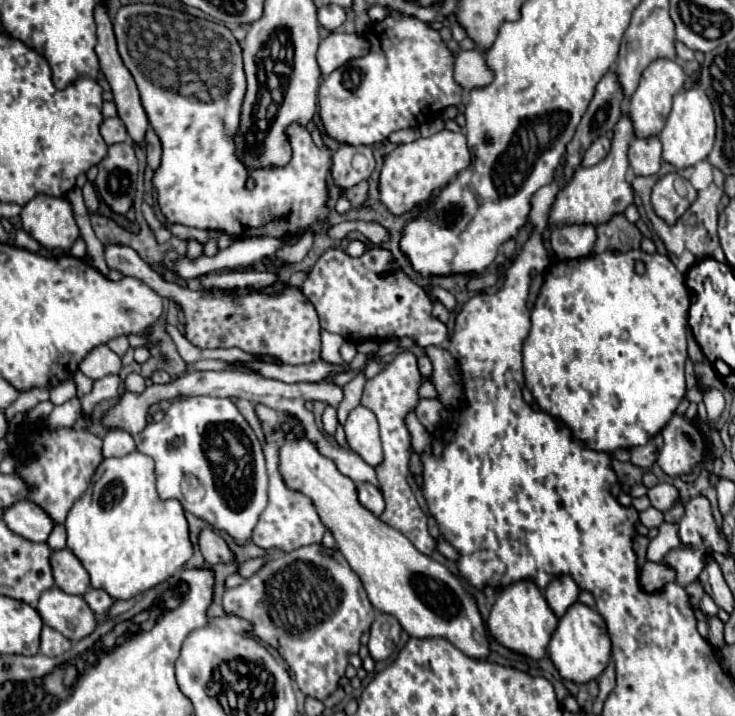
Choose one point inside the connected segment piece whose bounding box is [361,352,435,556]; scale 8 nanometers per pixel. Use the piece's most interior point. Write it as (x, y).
(390, 395)

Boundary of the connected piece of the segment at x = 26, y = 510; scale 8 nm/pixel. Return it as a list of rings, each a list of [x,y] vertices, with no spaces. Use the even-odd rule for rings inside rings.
[[[19,500],[1,518],[15,534],[31,540],[45,542],[55,526],[51,516],[31,500]]]

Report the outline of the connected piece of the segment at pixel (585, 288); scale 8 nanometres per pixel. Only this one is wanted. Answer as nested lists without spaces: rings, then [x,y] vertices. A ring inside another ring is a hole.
[[[629,250],[629,252],[601,252],[595,256],[583,256],[573,260],[557,260],[551,262],[545,272],[545,282],[539,290],[539,296],[535,300],[535,306],[531,310],[531,332],[529,338],[523,344],[523,372],[525,372],[525,384],[533,392],[533,398],[537,400],[539,408],[545,410],[549,416],[553,416],[559,422],[565,422],[573,436],[583,440],[587,448],[609,452],[613,454],[617,448],[633,448],[647,444],[649,438],[659,434],[663,426],[671,420],[675,414],[675,408],[679,406],[681,398],[685,396],[685,362],[687,362],[687,342],[685,342],[685,330],[687,330],[687,312],[691,306],[691,296],[685,286],[685,274],[681,274],[671,258],[667,254],[647,254],[643,250]]]

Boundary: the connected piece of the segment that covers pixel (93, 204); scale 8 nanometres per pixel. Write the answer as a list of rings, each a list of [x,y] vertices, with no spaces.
[[[87,182],[87,184],[83,186],[83,200],[85,200],[87,210],[97,210],[97,194],[95,194],[91,182]]]

